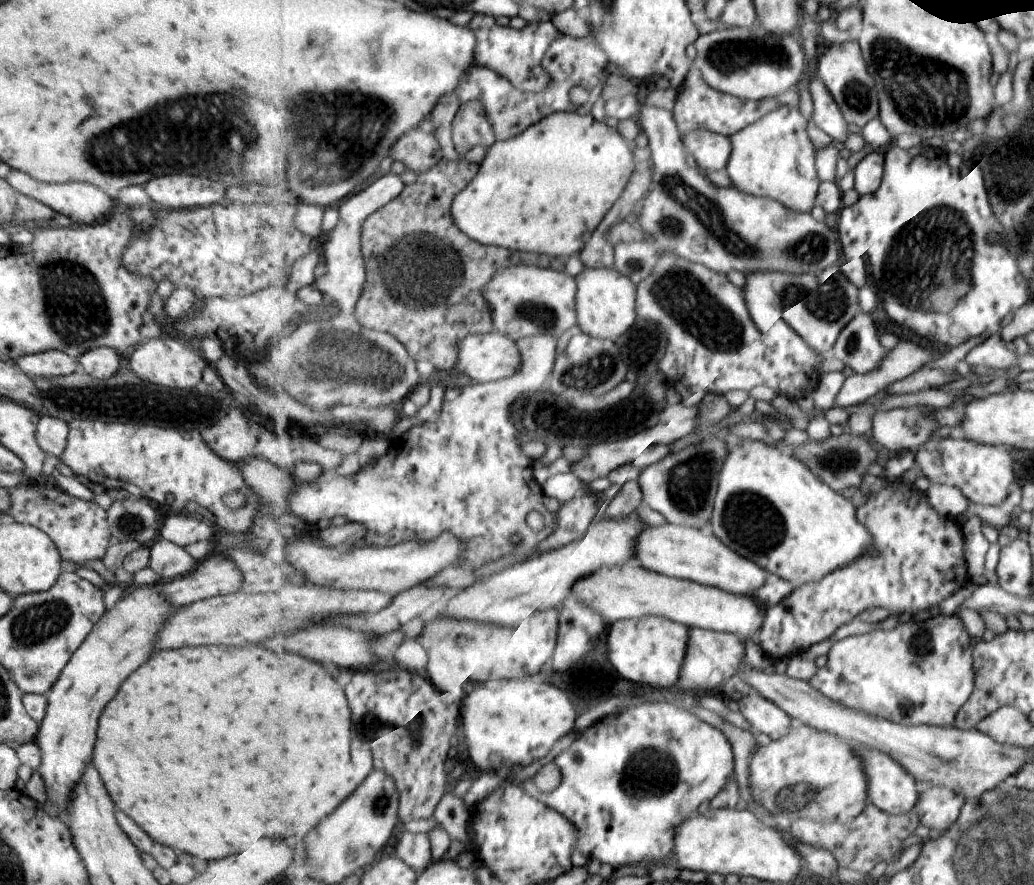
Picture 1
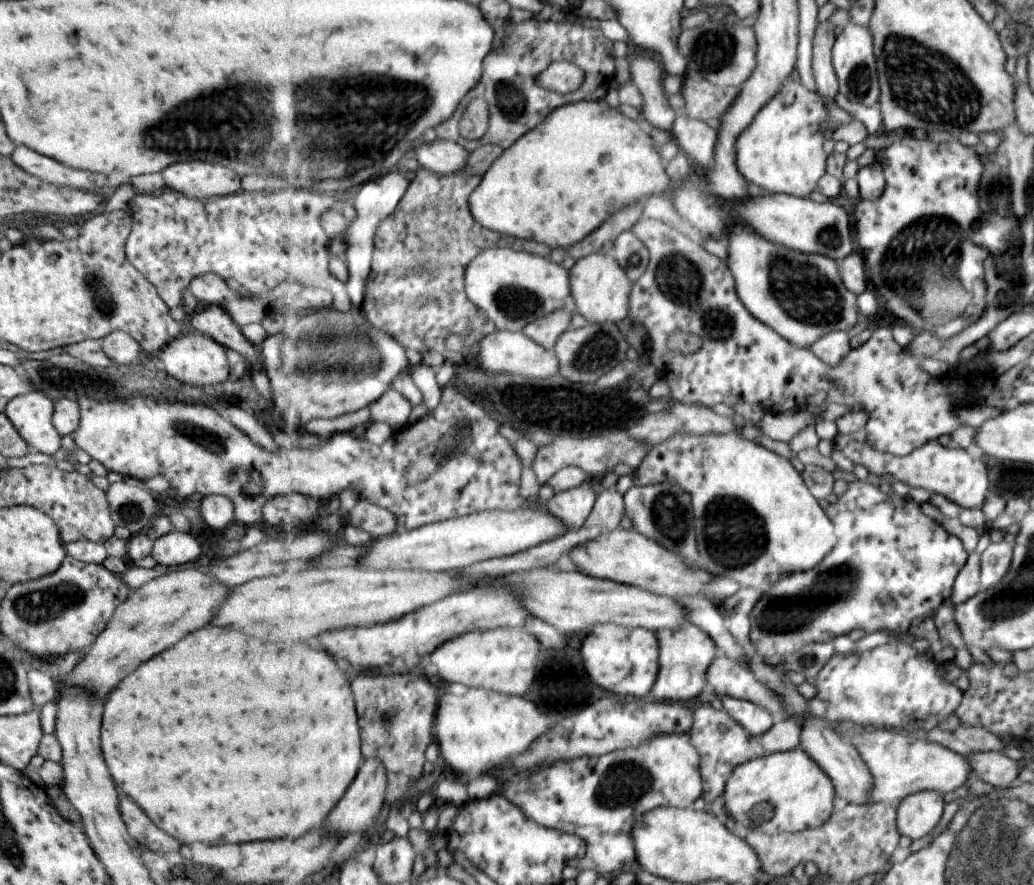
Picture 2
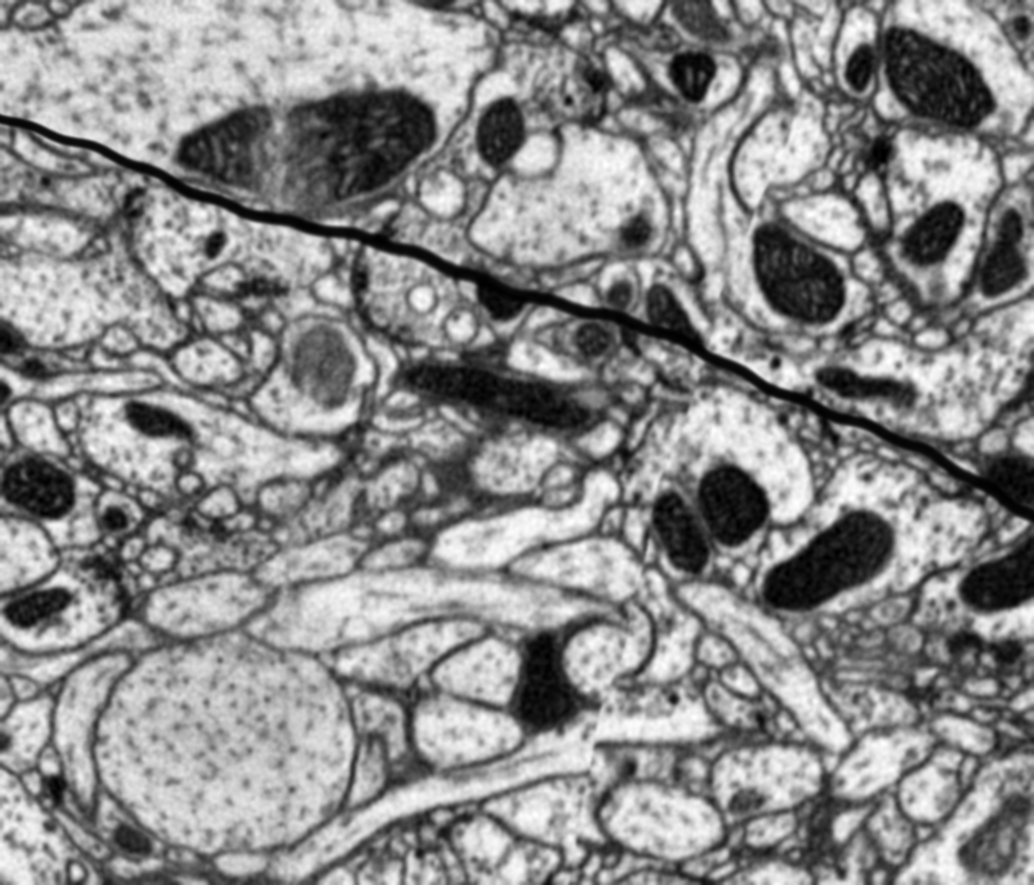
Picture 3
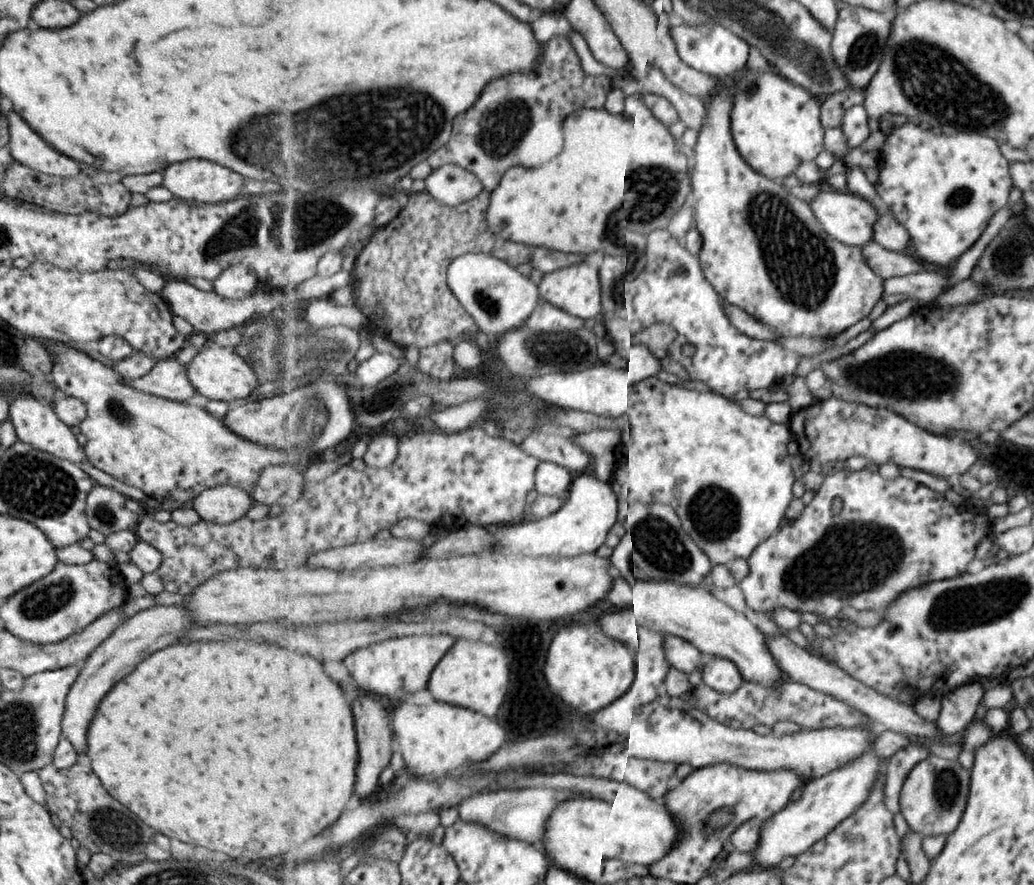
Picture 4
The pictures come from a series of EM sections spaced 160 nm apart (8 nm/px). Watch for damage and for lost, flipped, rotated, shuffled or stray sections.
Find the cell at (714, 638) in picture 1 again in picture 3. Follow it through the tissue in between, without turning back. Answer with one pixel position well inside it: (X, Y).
(678, 629)

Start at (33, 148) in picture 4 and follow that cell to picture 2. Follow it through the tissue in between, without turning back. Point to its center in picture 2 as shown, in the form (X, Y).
(42, 167)

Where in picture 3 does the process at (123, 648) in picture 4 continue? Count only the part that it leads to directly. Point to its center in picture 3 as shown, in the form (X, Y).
(86, 690)

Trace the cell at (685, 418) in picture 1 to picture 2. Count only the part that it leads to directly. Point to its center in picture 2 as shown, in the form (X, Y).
(596, 455)

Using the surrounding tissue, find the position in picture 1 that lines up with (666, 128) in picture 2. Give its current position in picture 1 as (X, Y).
(657, 137)

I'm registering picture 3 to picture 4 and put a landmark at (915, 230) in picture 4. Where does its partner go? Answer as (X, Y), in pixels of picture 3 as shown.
(916, 236)

